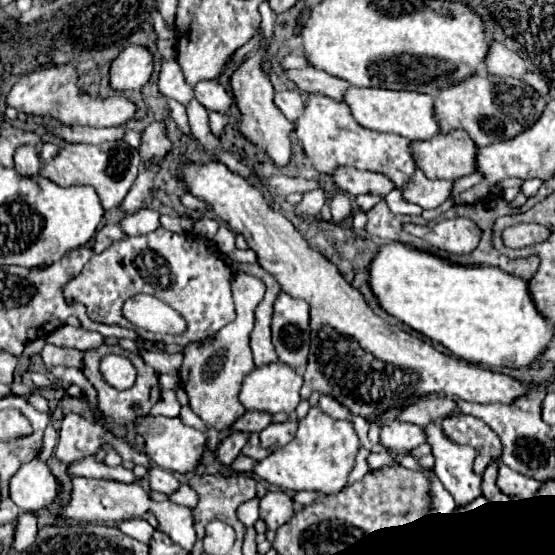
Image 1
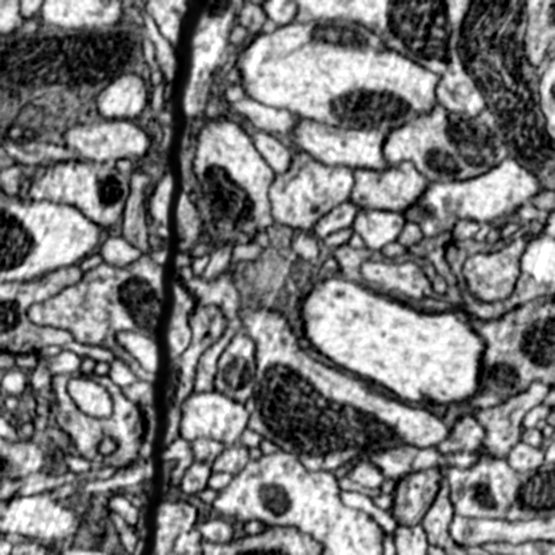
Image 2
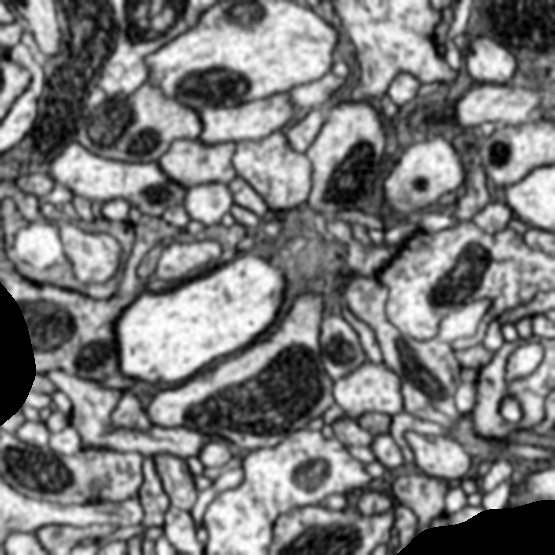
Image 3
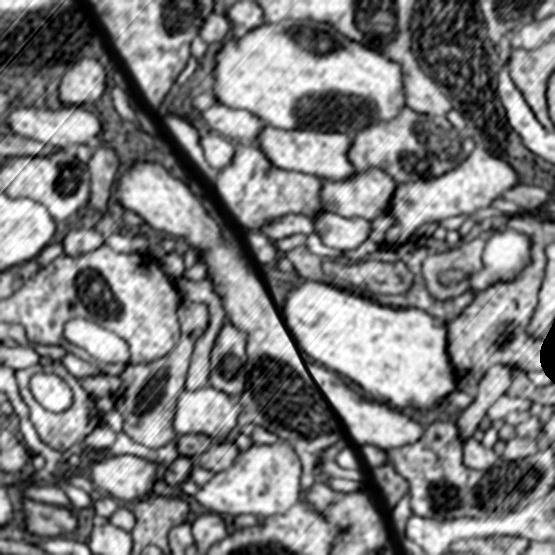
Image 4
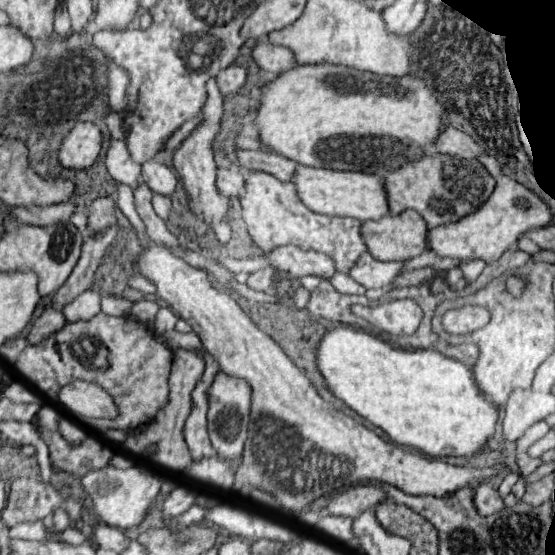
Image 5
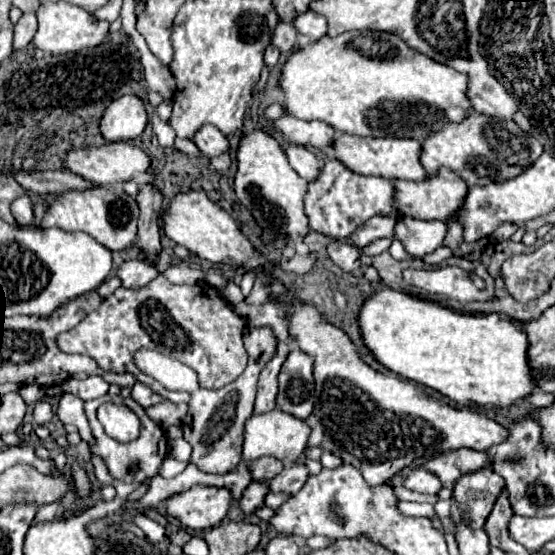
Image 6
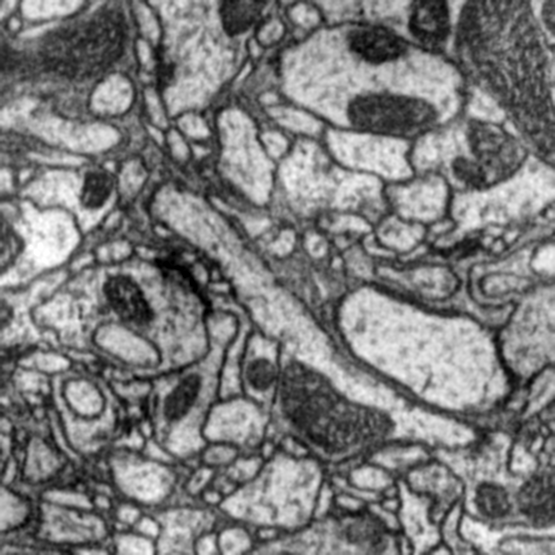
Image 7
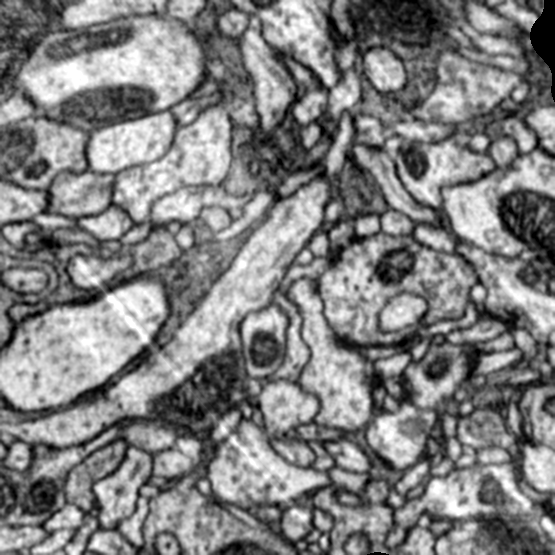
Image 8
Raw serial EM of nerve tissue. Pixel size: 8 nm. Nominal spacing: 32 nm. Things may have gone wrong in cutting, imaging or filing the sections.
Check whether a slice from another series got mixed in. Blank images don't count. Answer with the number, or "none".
none

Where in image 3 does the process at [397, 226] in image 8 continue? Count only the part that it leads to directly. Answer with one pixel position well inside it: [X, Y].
[495, 216]

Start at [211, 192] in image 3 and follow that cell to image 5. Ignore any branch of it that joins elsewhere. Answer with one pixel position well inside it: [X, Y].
[371, 273]

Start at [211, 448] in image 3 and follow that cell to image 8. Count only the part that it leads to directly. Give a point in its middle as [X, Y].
[168, 464]

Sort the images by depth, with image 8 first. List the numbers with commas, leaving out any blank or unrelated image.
8, 5, 1, 7, 4, 6, 2, 3

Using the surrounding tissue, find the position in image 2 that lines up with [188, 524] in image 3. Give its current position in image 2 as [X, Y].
[401, 544]

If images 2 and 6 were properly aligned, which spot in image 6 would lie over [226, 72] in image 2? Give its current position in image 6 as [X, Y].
[262, 90]

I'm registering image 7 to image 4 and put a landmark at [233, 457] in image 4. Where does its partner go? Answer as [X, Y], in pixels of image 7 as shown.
[259, 468]

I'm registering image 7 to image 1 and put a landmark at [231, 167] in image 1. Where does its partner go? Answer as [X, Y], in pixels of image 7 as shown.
[210, 200]

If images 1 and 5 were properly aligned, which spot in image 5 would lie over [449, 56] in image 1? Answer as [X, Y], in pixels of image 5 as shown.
[396, 135]

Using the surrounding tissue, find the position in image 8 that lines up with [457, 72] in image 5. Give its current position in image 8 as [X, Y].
[9, 35]

